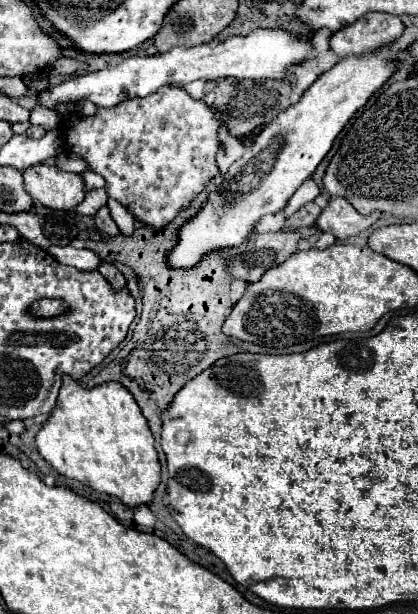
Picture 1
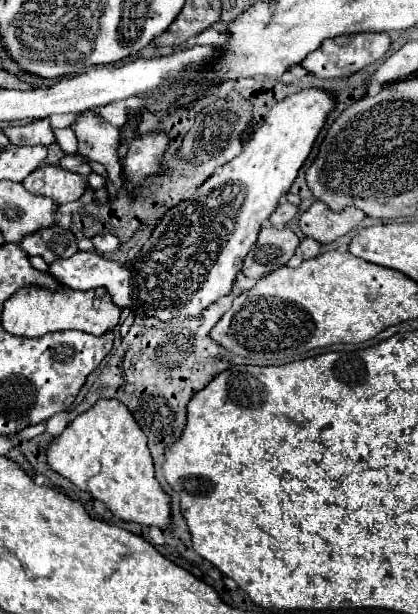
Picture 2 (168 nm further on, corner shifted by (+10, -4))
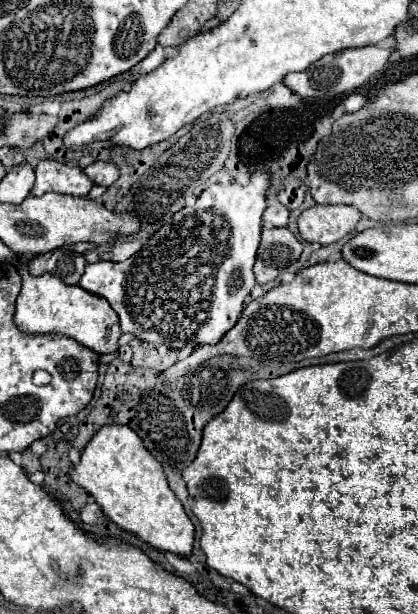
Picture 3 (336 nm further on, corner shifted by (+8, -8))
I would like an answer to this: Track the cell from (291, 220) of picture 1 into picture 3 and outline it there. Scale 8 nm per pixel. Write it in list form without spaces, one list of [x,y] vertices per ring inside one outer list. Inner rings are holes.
[[[278,200],[270,202],[268,208],[264,210],[262,214],[262,220],[266,224],[272,224],[272,226],[288,226],[288,216],[290,216],[290,210],[284,208]]]

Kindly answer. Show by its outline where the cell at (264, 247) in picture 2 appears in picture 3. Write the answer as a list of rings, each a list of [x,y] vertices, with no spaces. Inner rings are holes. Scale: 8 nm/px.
[[[262,228],[262,242],[256,254],[254,274],[258,284],[266,284],[276,280],[276,276],[296,262],[302,254],[300,240],[288,228]]]

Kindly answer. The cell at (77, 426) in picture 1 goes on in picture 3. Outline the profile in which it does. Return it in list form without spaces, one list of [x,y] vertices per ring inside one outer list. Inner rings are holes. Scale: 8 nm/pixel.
[[[108,424],[84,448],[80,464],[74,466],[70,478],[94,496],[102,512],[124,532],[138,536],[152,548],[182,558],[192,554],[194,526],[186,516],[180,500],[170,490],[164,470],[156,458],[144,448],[142,440],[128,426]]]

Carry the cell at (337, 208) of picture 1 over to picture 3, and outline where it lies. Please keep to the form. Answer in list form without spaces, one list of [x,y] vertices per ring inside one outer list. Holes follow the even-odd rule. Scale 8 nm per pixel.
[[[312,206],[298,216],[300,236],[306,242],[332,244],[348,236],[360,220],[360,212],[354,206]]]

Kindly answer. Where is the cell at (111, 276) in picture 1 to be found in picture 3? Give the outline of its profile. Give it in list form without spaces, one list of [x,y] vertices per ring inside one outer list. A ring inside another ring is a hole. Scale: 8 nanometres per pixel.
[[[20,264],[20,272],[22,272],[20,274],[22,292],[16,302],[14,320],[22,332],[32,332],[32,334],[60,332],[64,336],[78,340],[96,354],[112,354],[118,350],[118,338],[122,332],[116,314],[112,312],[112,308],[108,308],[106,300],[100,300],[98,296],[88,296],[88,292],[84,292],[78,286],[68,288],[60,278],[52,274],[30,276],[26,264]]]

